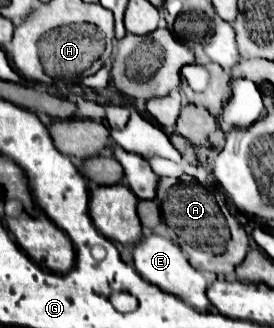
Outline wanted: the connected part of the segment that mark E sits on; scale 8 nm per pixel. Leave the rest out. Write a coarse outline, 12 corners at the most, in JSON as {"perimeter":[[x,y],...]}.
{"perimeter":[[144,235],[134,267],[196,311],[210,301],[206,277],[170,239]]}

